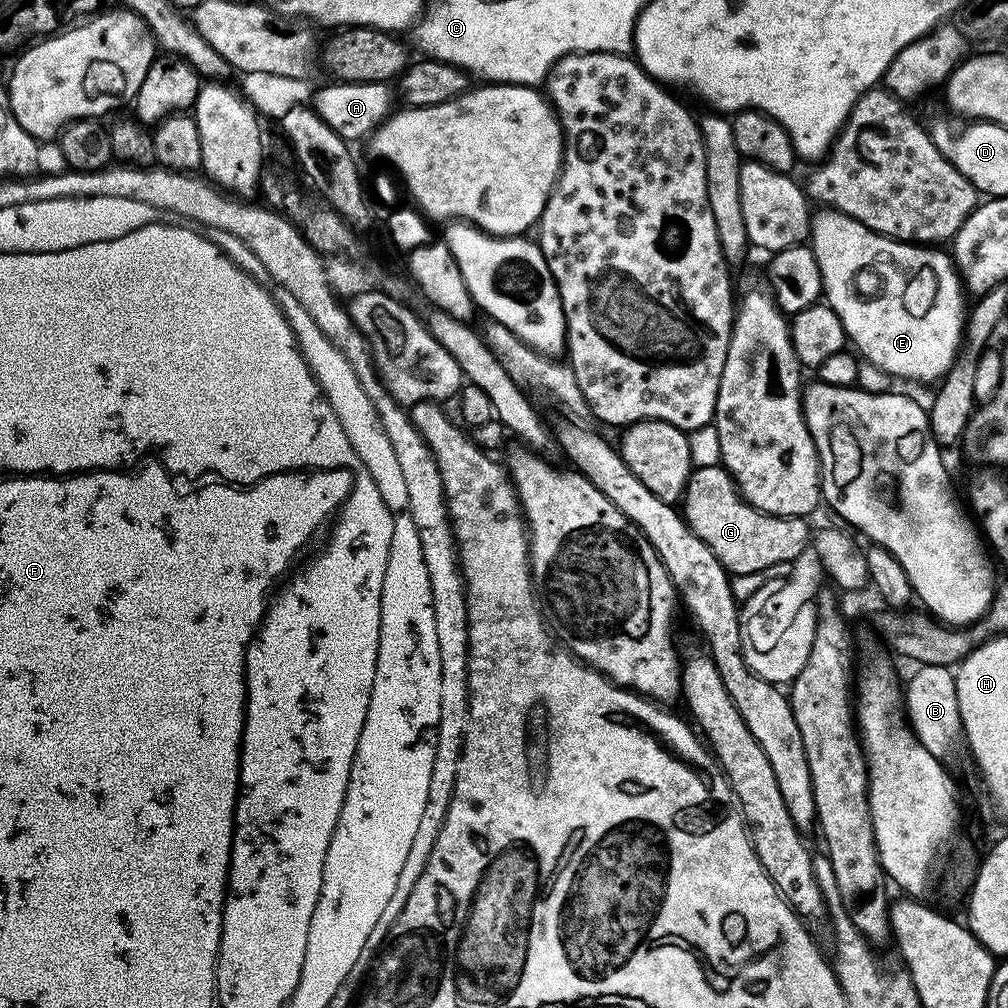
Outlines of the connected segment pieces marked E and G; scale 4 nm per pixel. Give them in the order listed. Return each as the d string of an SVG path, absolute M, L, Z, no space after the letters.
M820 210L820 213L813 215L810 220L810 247L814 258L820 267L820 277L824 283L822 292L826 297L826 302L834 310L834 314L838 314L838 318L844 327L844 335L849 341L856 343L855 351L867 363L874 367L881 368L893 378L901 376L904 380L921 380L922 383L928 384L931 380L940 382L952 368L952 364L959 354L961 340L964 336L964 326L966 319L966 305L964 306L964 296L966 297L966 289L961 281L961 276L957 271L953 259L947 251L937 250L932 246L921 246L903 240L891 240L889 236L880 236L874 230L870 230L862 222L858 222L854 218L850 218L846 214L835 210Z
M720 464L701 468L693 467L688 476L688 487L685 488L682 497L683 504L682 515L688 521L690 531L698 534L698 538L702 538L702 542L706 542L706 546L710 546L710 550L716 555L718 562L722 562L722 566L733 577L752 576L755 572L764 572L767 568L782 563L783 560L785 562L796 560L810 544L807 519L799 516L771 516L769 512L760 512L740 495L740 489L737 488L732 475L727 468Z

